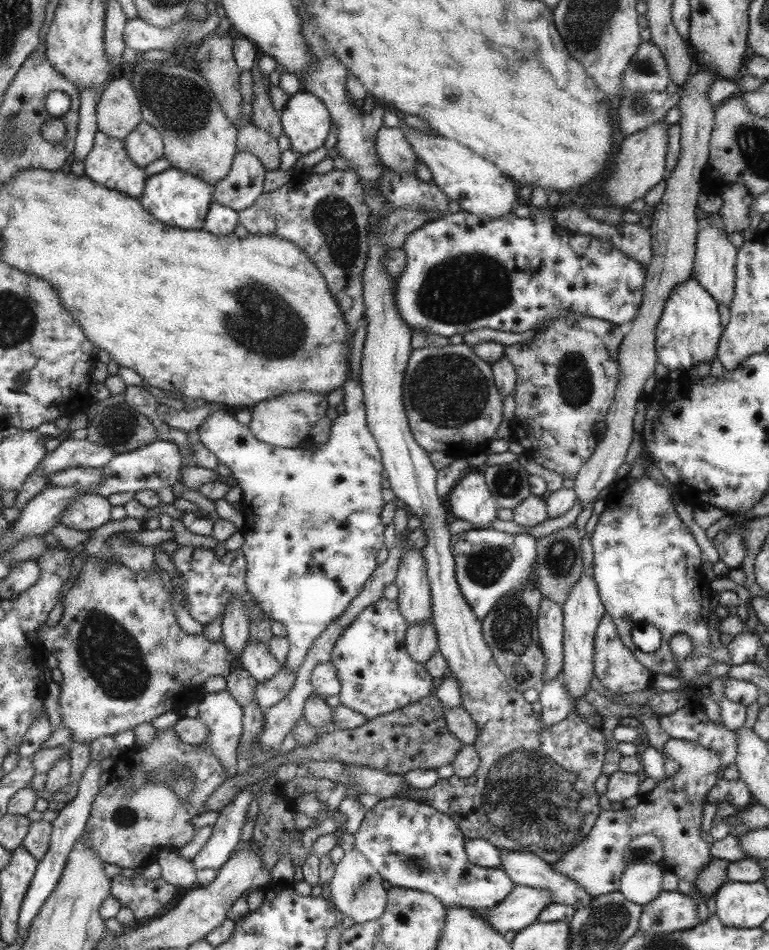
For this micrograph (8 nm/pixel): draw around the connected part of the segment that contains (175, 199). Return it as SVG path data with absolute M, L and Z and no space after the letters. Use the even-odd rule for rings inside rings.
M170 166L167 170L147 178L142 195L137 199L141 202L143 209L165 224L180 229L203 230L207 209L213 202L213 186L187 171Z

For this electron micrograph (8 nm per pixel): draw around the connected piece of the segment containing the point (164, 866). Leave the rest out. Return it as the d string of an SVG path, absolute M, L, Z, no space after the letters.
M172 848L158 850L155 861L160 866L160 878L167 884L179 888L187 888L196 882L196 868L191 860L187 860L177 854Z

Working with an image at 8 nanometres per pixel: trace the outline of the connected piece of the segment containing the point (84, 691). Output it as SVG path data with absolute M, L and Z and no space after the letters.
M88 557L84 562L81 572L69 592L61 599L64 606L64 614L60 619L59 624L54 627L49 627L45 623L38 630L41 647L46 652L51 652L58 659L58 667L63 674L63 680L59 684L61 686L61 693L59 695L59 707L63 726L71 730L71 742L92 742L103 736L118 735L120 732L126 730L133 730L137 724L141 722L151 722L155 716L163 714L164 712L178 712L183 711L184 707L193 699L198 698L201 692L203 682L209 676L226 676L236 669L234 660L232 660L231 653L226 649L226 645L221 640L211 641L205 640L203 634L201 638L197 638L198 634L185 634L177 626L175 620L175 612L169 610L169 594L165 592L165 585L162 577L159 576L157 568L146 571L135 571L128 569L125 565L111 565L106 568L106 564L100 561L97 557Z

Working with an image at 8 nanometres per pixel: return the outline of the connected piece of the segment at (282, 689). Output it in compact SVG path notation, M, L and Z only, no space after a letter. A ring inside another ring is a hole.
M283 664L270 679L255 685L254 701L261 708L269 708L277 704L294 686L296 674L290 673Z

